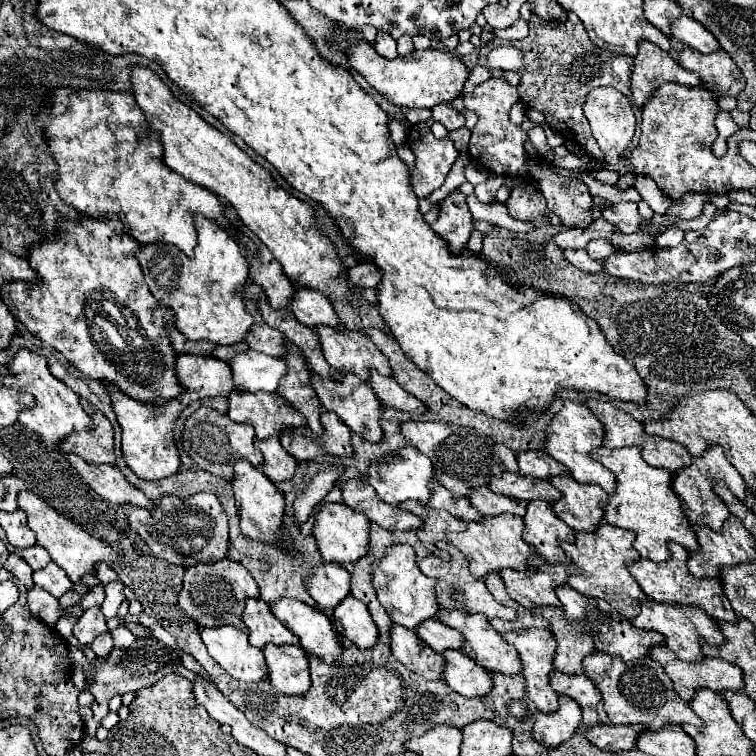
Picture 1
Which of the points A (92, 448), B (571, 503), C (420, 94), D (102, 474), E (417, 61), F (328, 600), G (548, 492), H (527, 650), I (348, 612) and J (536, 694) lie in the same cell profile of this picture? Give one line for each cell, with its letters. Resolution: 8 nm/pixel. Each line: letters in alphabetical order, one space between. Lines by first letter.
A
B
C E
D
F
G
H J
I

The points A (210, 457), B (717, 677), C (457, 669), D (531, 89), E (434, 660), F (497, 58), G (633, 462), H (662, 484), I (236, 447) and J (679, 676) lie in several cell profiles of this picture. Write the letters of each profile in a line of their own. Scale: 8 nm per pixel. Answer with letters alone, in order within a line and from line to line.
A I
B J
C
D
E
F
G H

